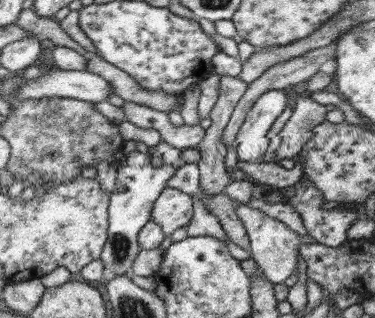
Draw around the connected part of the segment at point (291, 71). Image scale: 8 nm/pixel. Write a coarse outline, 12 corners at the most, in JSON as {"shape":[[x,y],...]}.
{"shape":[[296,56],[269,67],[247,84],[222,131],[225,148],[236,148],[236,132],[261,93],[286,90],[318,72]]}

